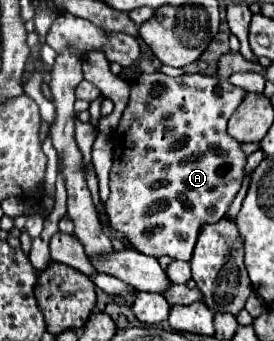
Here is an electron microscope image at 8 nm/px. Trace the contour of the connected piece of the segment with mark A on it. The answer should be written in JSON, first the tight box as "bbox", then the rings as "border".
{"bbox":[106,73,246,261],"border":[[[164,73],[142,75],[132,81],[130,101],[112,133],[114,163],[110,169],[110,197],[106,215],[110,225],[138,251],[150,257],[168,255],[178,261],[190,261],[198,231],[204,225],[218,223],[244,181],[246,153],[240,143],[226,133],[226,123],[242,103],[246,91],[226,79],[208,75],[168,77]]]}

